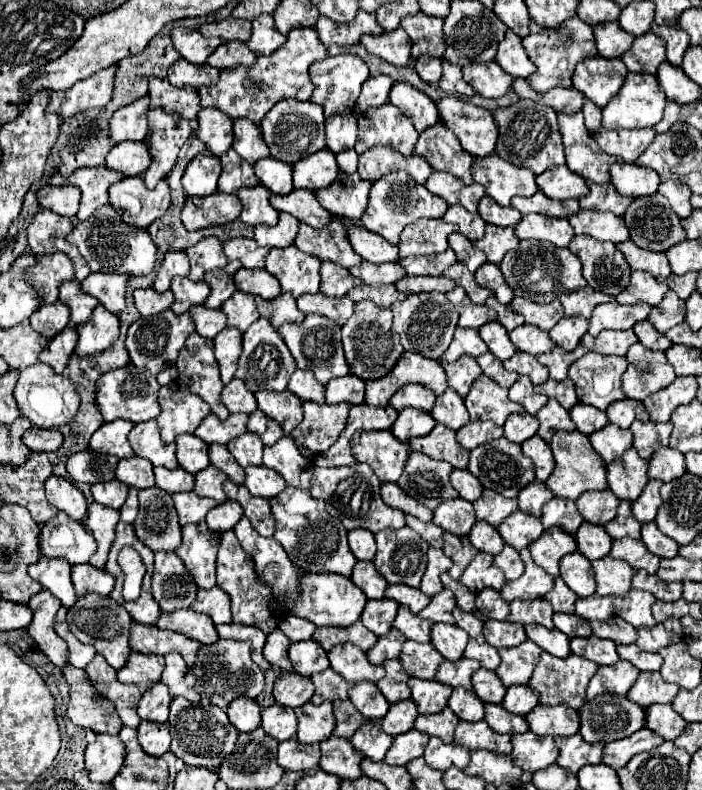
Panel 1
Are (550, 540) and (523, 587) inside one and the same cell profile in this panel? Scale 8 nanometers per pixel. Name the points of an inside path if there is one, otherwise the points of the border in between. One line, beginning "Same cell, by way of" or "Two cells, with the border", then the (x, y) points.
Two cells, with the border (528, 547), (532, 560), (554, 577)

